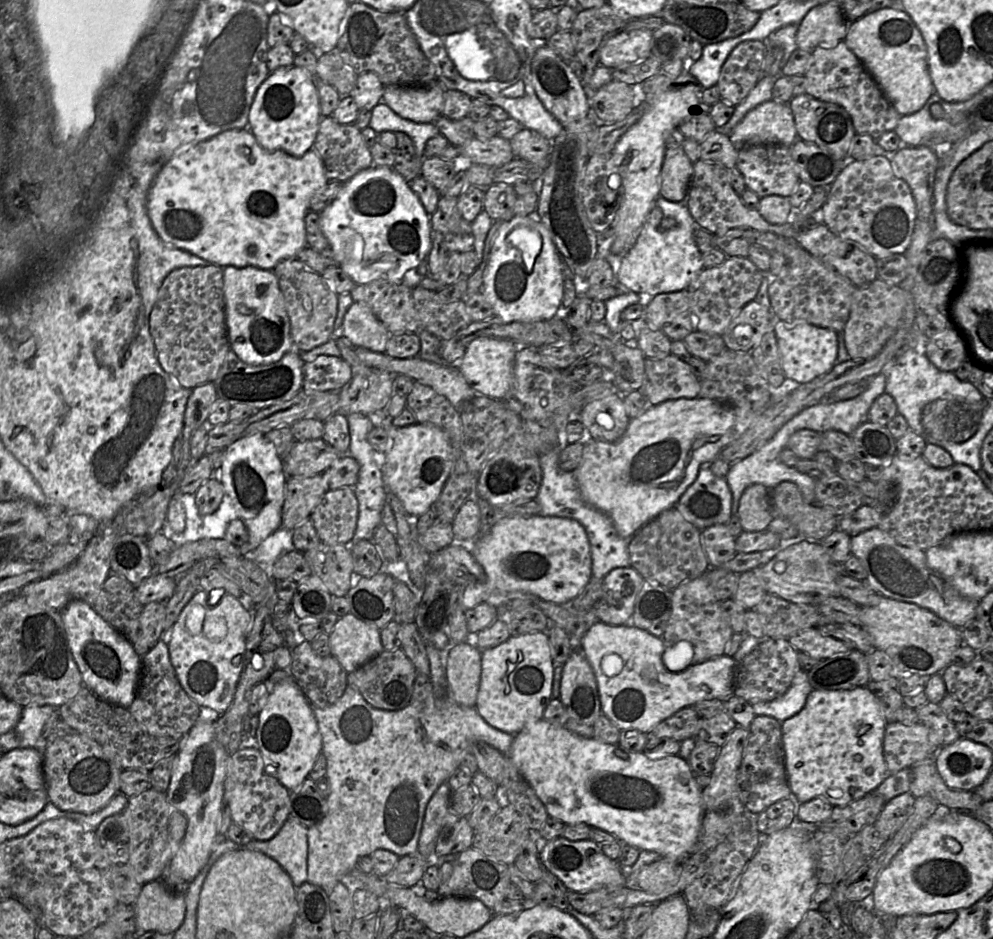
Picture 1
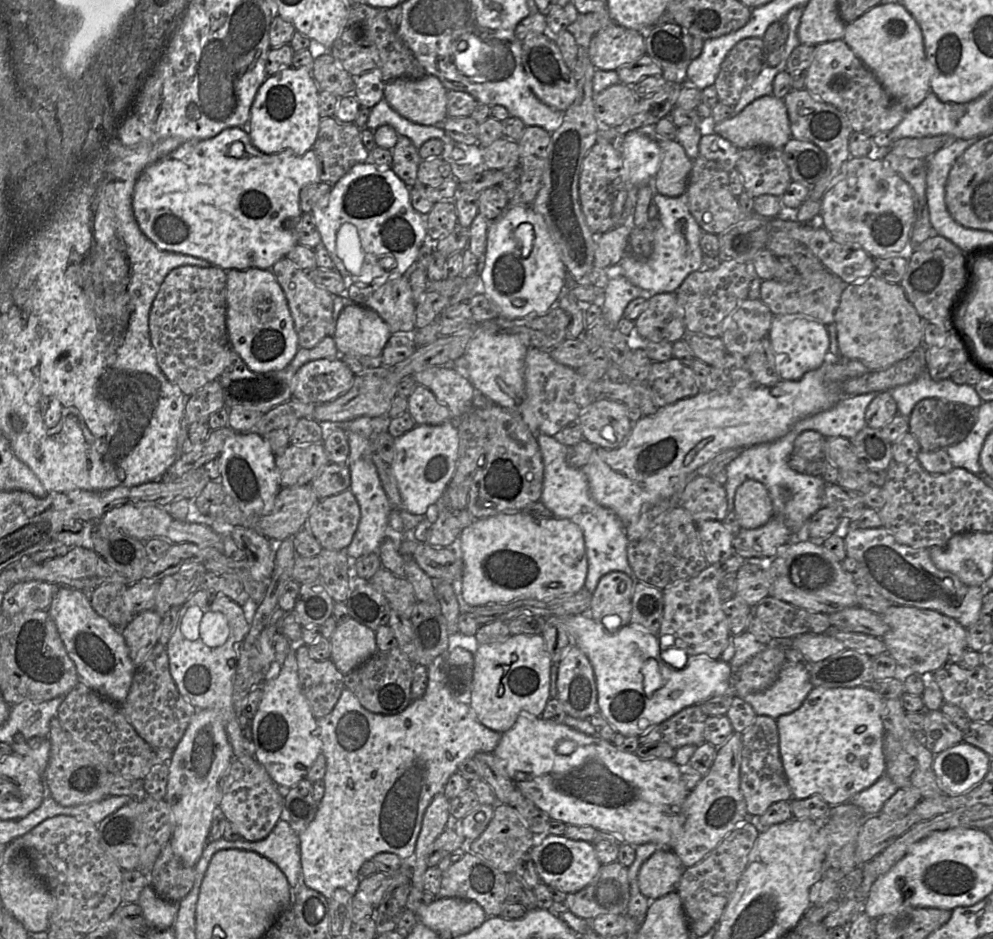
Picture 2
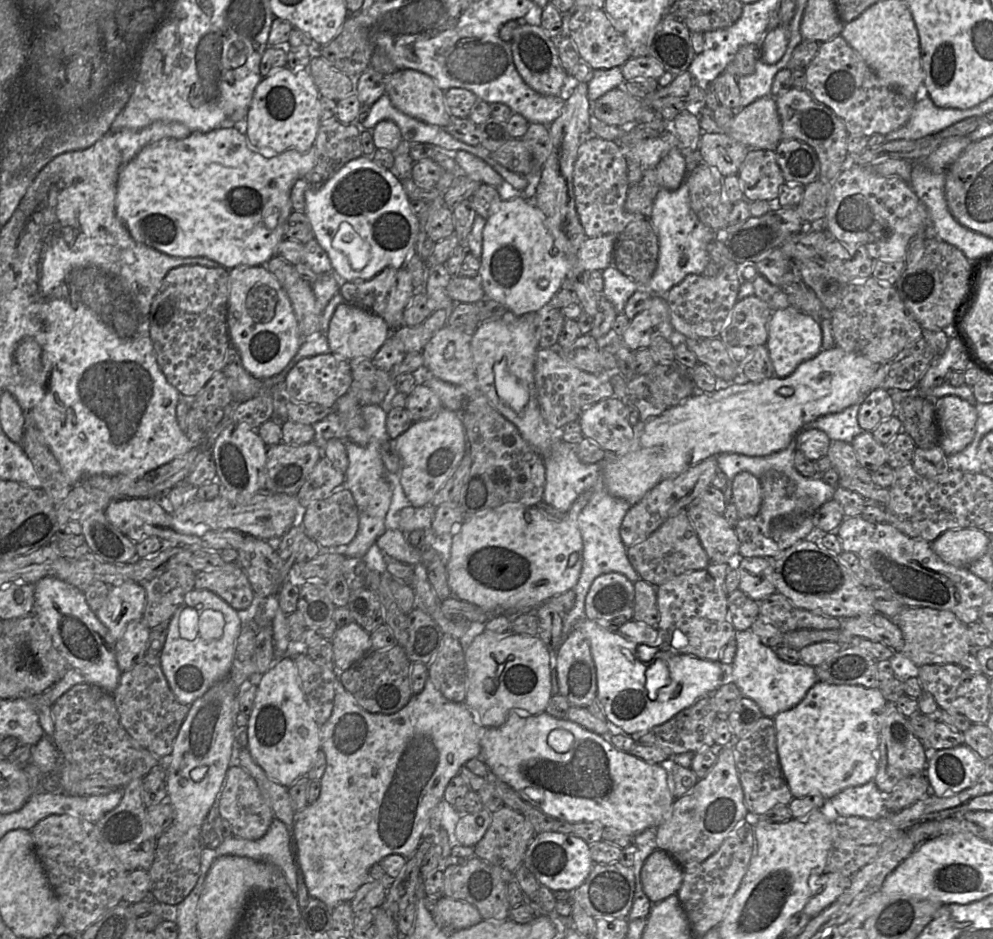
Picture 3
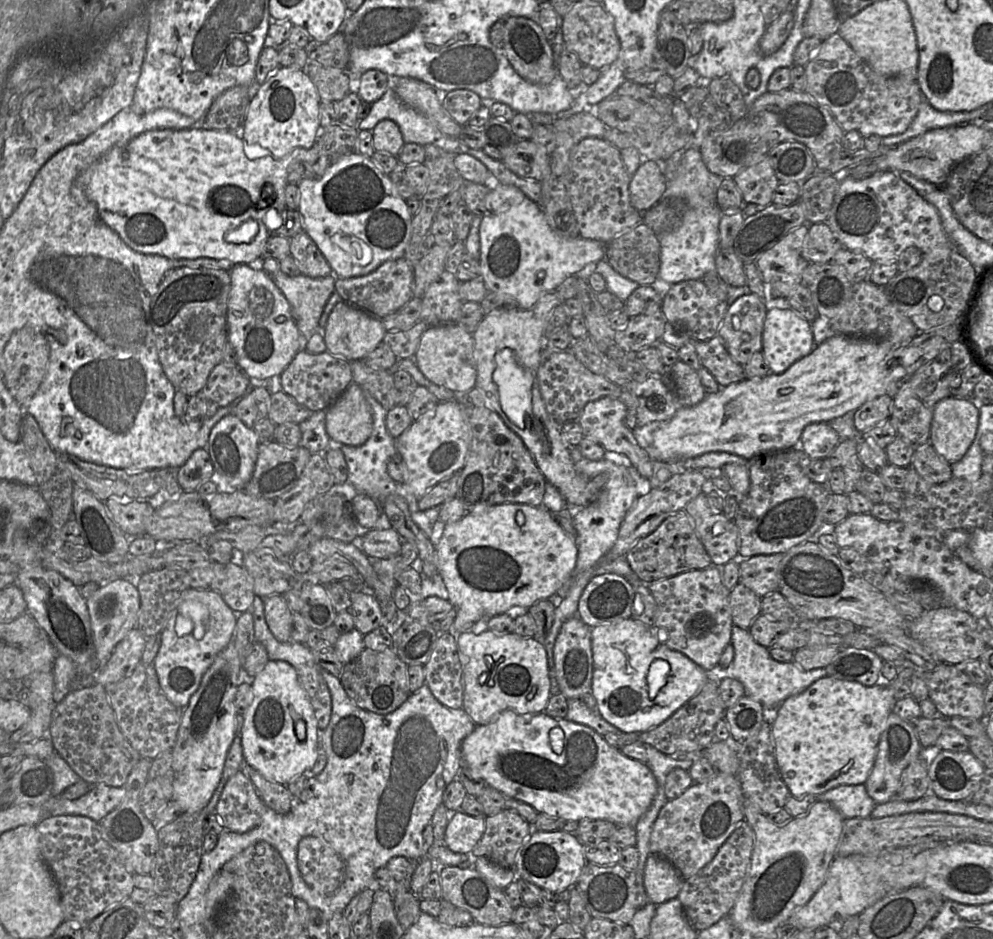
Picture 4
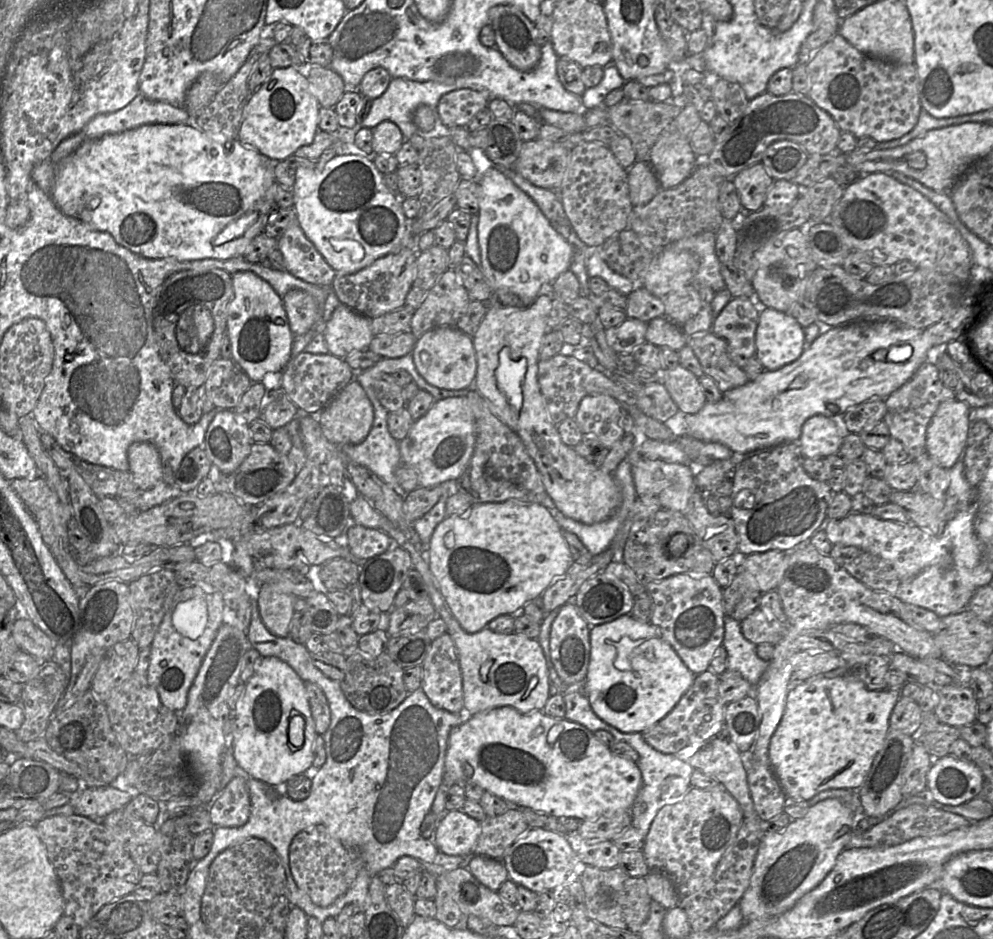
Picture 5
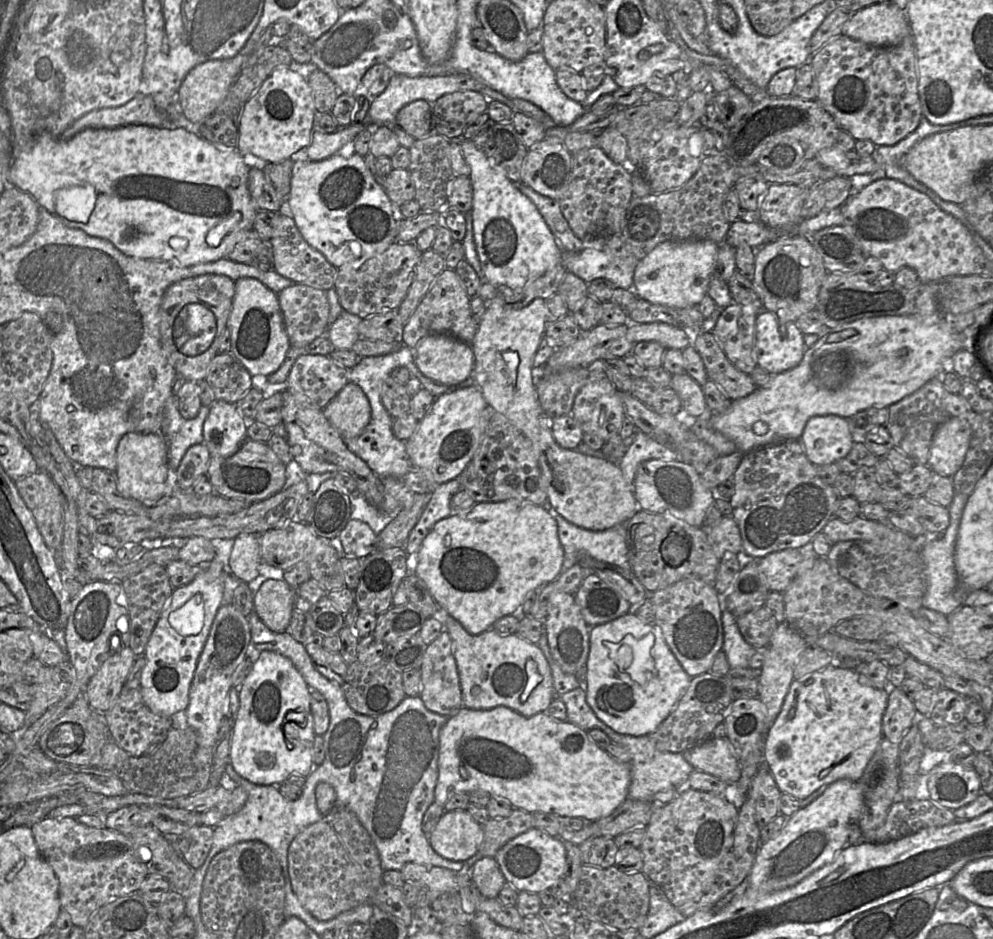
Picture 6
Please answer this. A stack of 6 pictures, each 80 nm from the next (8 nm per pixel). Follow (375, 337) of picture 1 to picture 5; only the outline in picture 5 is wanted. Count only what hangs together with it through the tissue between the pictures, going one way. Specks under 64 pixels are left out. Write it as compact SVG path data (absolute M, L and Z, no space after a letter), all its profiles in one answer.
M342 303L325 323L323 335L329 353L342 359L352 351L368 349L374 338L370 318Z

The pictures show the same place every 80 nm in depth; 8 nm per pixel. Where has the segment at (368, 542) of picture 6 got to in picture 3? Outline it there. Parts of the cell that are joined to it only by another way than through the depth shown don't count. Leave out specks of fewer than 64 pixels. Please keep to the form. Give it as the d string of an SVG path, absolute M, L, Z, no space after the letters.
M387 529L375 543L384 554L409 565L421 563L422 550L412 546L400 529Z

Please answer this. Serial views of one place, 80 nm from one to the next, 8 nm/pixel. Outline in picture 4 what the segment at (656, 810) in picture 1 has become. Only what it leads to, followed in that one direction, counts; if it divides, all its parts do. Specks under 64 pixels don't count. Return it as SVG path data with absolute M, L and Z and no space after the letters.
M502 711L495 720L476 725L461 744L462 766L475 771L488 786L505 797L532 806L538 813L564 820L607 820L618 826L633 826L649 809L657 793L656 779L647 766L610 746L602 735L584 724L553 718L543 712L518 714Z

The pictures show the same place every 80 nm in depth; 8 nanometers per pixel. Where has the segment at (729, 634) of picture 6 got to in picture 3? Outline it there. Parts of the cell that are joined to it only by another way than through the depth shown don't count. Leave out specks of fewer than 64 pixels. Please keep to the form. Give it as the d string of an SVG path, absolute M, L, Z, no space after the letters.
M750 629L736 631L734 639L736 655L731 665L722 665L723 683L734 682L743 696L759 706L763 716L774 718L777 714L793 708L818 682L814 667L803 663L790 664L781 660L776 649L762 644Z

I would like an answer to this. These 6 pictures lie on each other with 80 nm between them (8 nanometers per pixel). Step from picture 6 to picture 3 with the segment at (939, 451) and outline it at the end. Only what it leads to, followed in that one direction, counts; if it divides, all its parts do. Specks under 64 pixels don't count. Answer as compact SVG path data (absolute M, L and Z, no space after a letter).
M955 395L938 398L934 402L939 427L939 447L947 456L964 450L976 432L977 410L971 403Z

